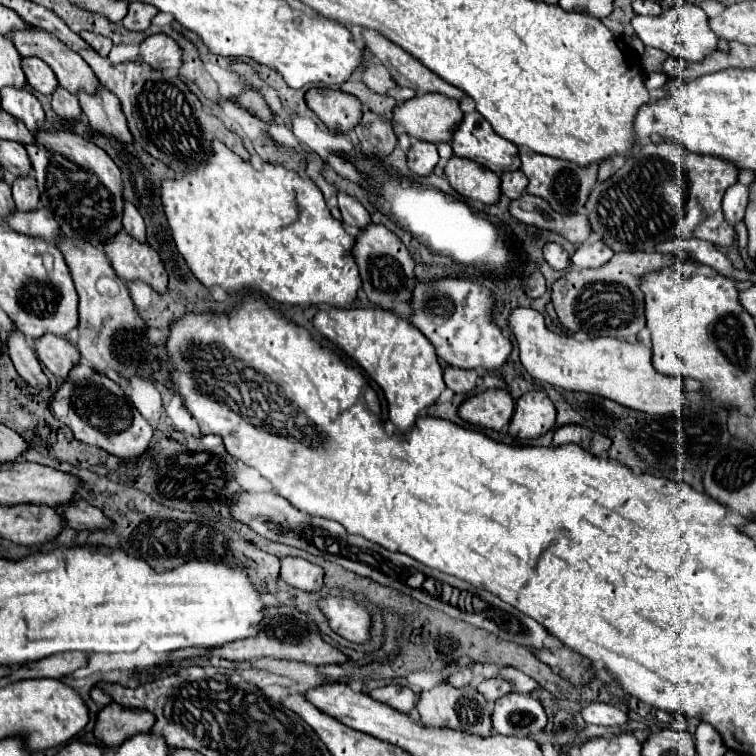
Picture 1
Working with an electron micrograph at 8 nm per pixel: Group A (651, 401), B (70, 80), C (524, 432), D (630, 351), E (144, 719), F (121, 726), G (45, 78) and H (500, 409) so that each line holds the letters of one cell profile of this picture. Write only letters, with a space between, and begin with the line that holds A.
A D
B
C
E F
G
H

